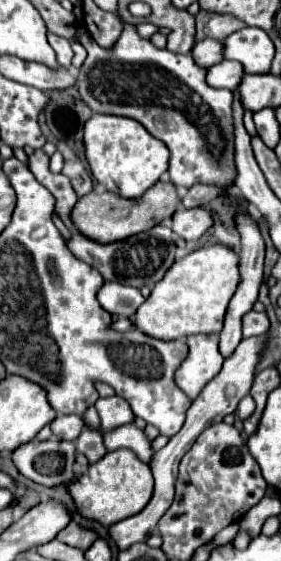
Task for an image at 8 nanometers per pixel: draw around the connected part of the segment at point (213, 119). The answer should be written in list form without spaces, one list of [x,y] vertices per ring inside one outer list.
[[[131,24],[125,26],[113,48],[101,48],[85,32],[79,42],[87,50],[87,60],[77,76],[81,100],[97,114],[137,120],[151,136],[165,142],[171,152],[169,178],[175,186],[191,188],[193,184],[213,184],[221,188],[221,196],[227,204],[241,204],[241,198],[233,196],[237,178],[233,92],[207,86],[207,70],[199,68],[191,54],[159,50],[149,40],[137,36]]]

